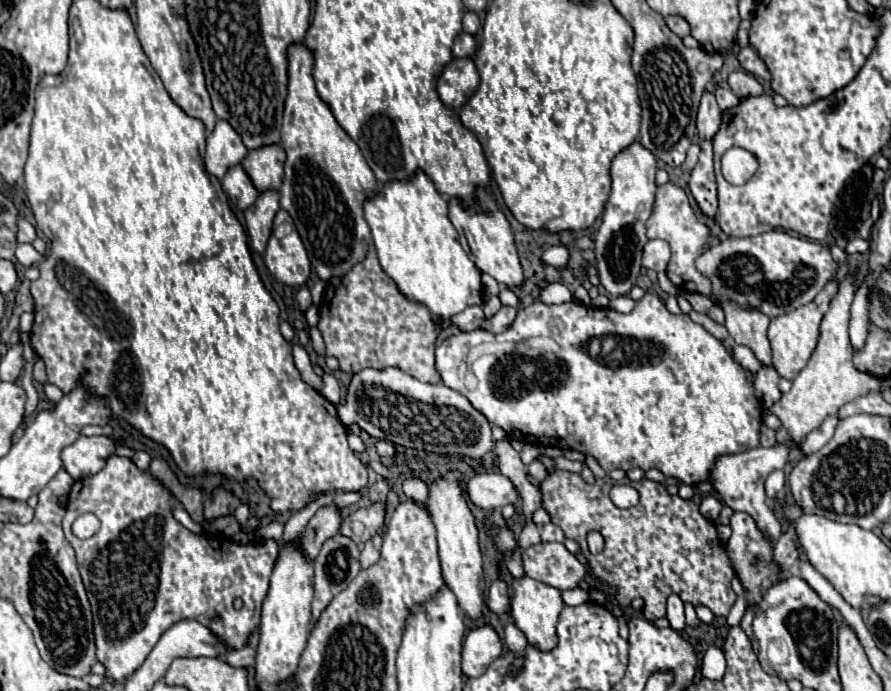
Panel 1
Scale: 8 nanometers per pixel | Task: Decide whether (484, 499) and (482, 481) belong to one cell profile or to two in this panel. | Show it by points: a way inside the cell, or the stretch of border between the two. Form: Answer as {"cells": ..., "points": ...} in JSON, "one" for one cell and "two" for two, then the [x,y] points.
{"cells":"one","points":[[476,488]]}

